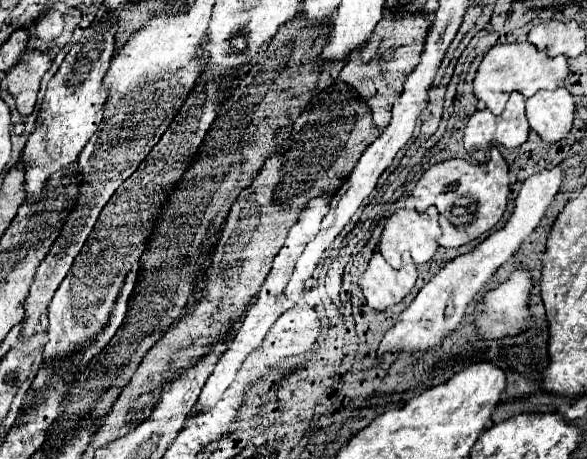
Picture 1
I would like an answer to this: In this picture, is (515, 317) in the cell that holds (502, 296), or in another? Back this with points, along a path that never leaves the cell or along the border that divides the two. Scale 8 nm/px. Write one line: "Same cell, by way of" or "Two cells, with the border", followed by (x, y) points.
Same cell, by way of (511, 307)

